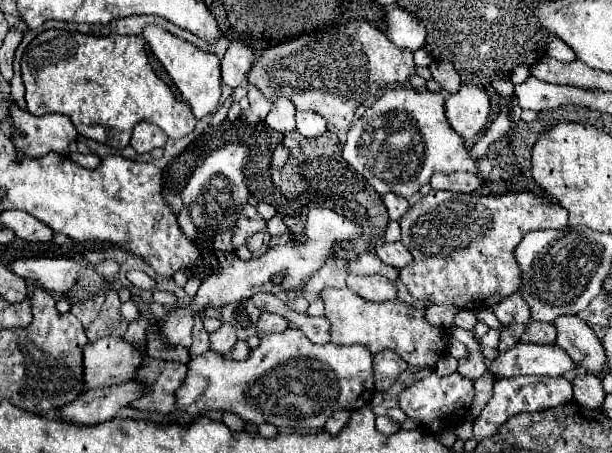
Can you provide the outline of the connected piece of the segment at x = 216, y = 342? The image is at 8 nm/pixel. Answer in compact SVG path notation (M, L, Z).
M223 324L217 332L211 334L211 350L219 352L219 354L229 352L235 342L237 342L235 326L231 326L231 324Z

